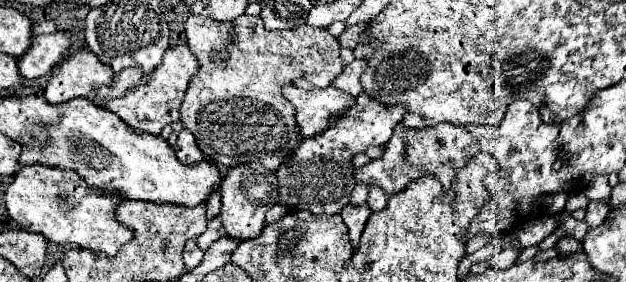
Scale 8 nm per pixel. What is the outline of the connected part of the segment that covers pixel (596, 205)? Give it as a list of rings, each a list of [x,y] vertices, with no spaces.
[[[590,201],[590,205],[586,207],[586,223],[590,227],[598,227],[608,215],[608,211],[610,211],[608,201]]]

